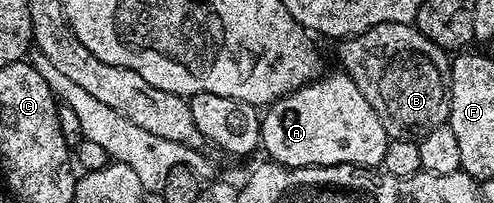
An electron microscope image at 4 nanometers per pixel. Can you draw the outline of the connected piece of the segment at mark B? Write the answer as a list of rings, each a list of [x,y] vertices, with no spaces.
[[[384,23],[367,29],[362,35],[336,44],[340,70],[355,81],[359,93],[367,97],[367,105],[375,109],[383,129],[390,139],[416,139],[420,141],[431,129],[446,126],[449,121],[449,65],[450,56],[430,39],[408,23]]]

